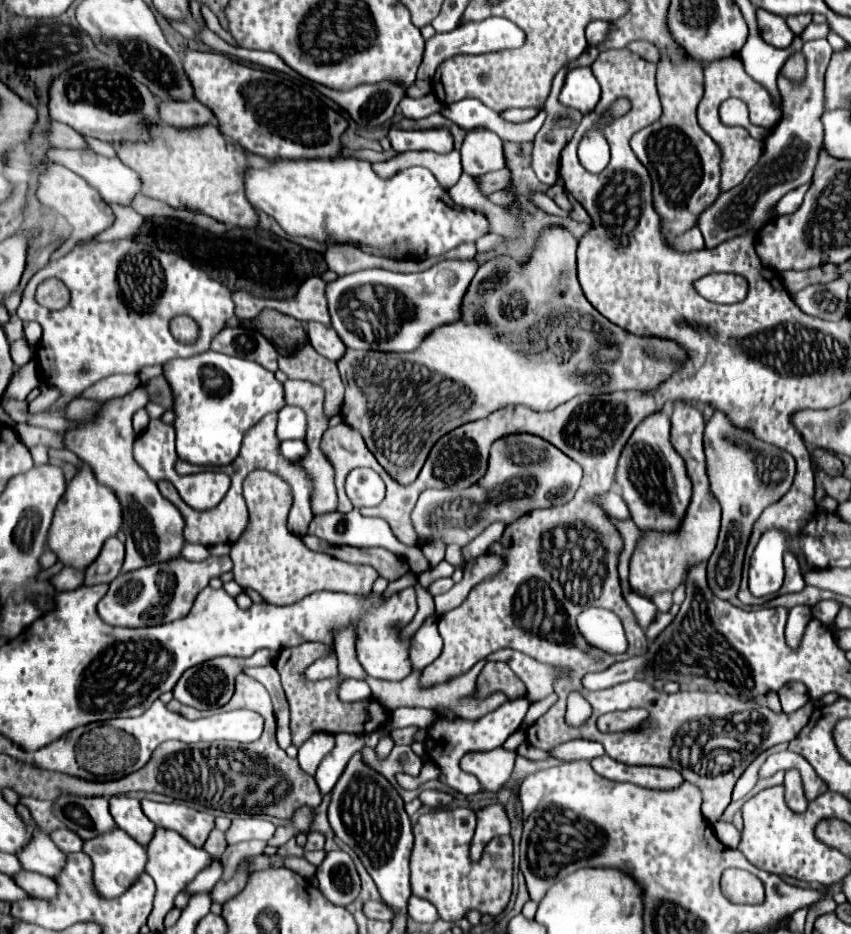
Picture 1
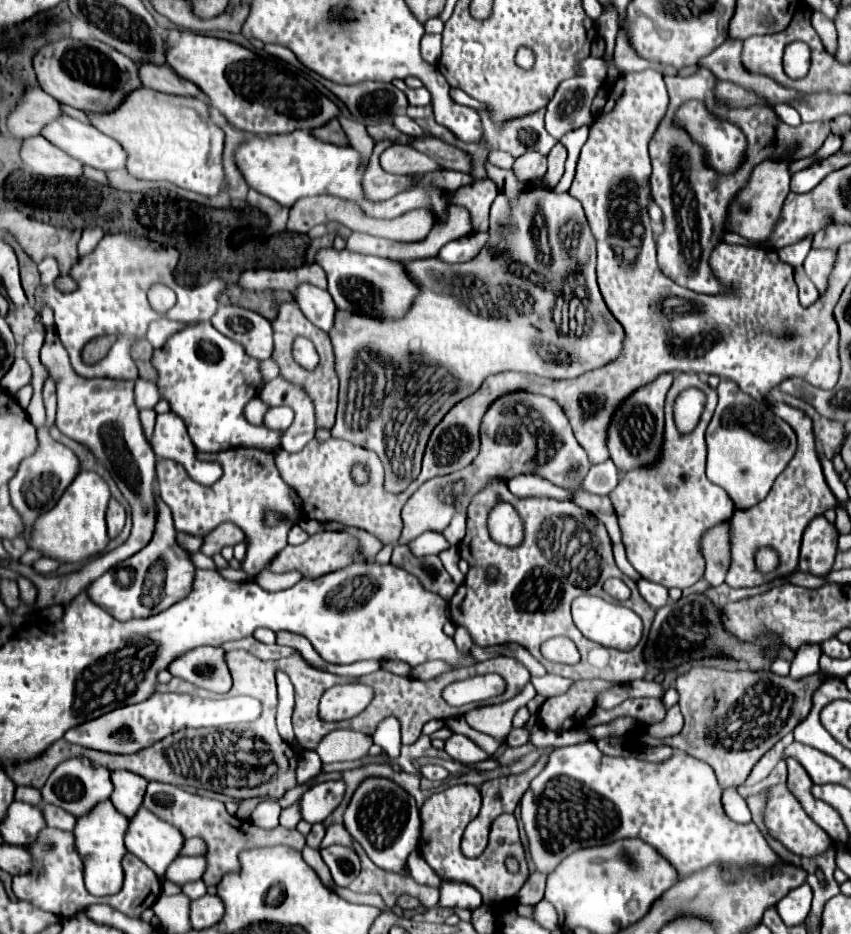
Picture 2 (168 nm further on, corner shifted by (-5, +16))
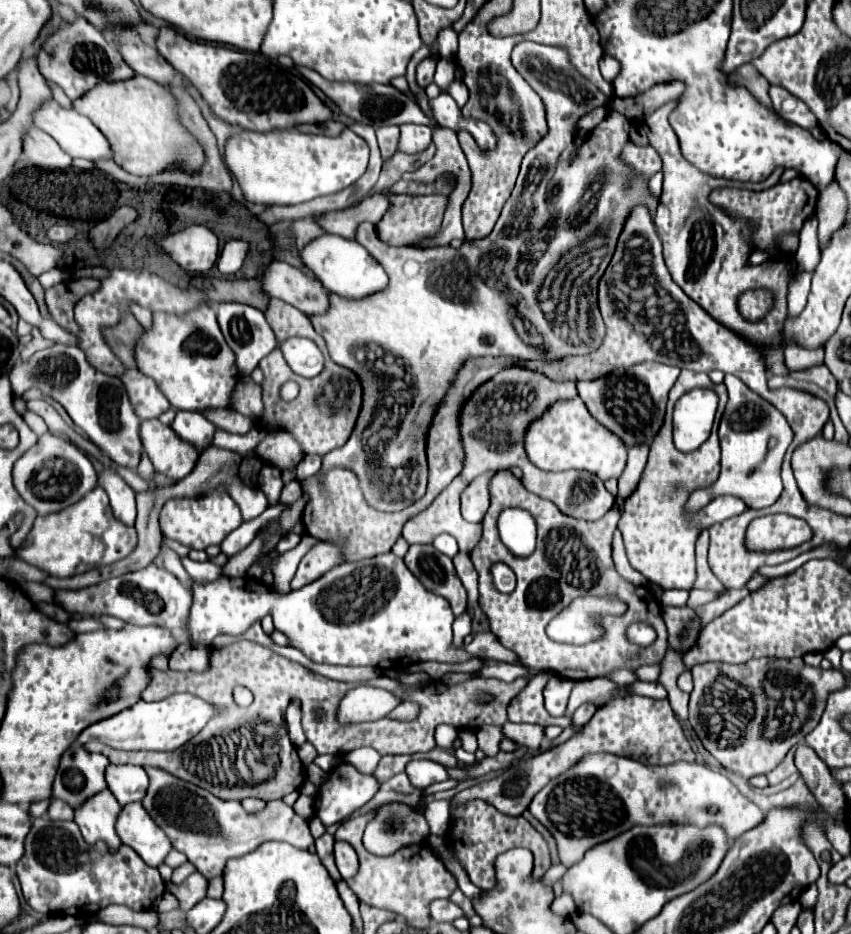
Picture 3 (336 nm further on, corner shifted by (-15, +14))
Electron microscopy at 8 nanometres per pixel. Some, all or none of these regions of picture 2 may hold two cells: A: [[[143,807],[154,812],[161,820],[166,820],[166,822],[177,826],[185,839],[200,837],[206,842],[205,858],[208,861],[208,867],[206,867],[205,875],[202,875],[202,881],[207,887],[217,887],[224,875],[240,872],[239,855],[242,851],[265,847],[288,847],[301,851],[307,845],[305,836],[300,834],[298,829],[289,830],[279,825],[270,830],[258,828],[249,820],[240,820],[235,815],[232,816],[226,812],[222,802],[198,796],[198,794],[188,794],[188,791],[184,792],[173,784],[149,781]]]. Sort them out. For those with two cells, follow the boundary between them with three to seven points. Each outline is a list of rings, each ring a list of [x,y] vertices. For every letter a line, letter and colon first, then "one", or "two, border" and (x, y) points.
A: one

